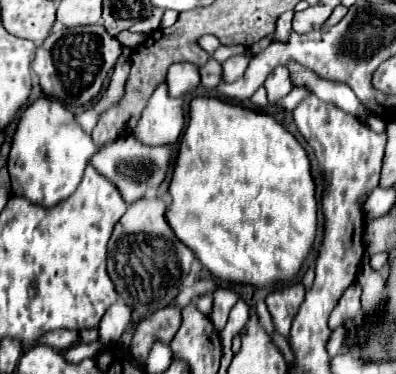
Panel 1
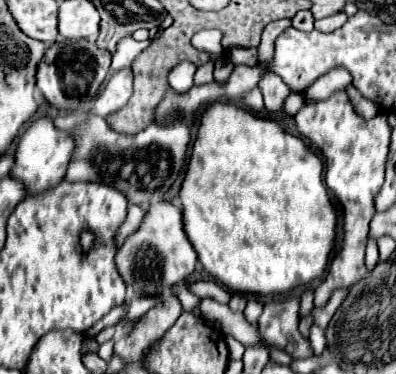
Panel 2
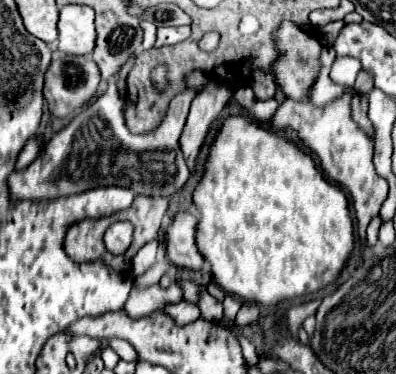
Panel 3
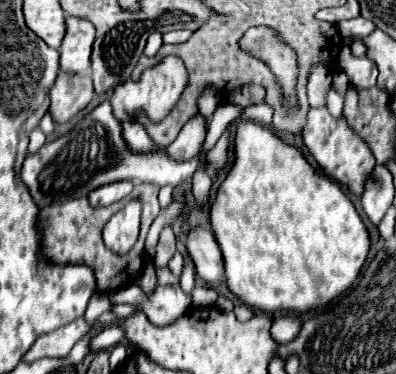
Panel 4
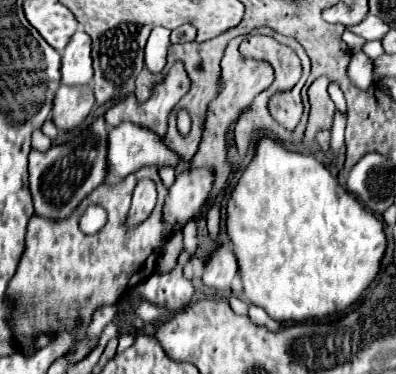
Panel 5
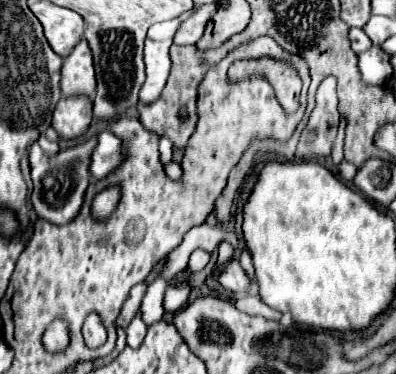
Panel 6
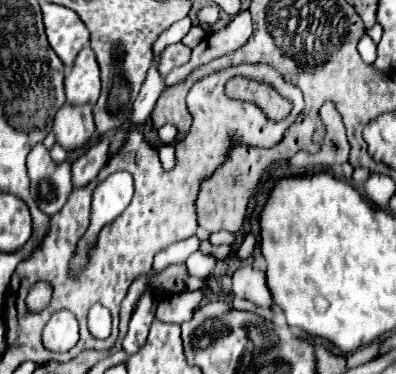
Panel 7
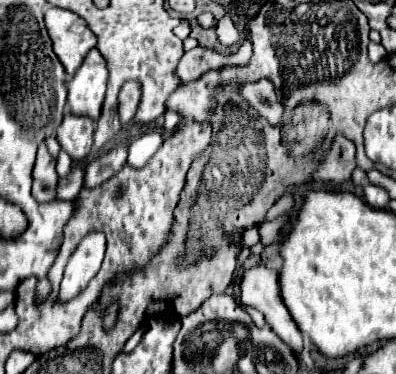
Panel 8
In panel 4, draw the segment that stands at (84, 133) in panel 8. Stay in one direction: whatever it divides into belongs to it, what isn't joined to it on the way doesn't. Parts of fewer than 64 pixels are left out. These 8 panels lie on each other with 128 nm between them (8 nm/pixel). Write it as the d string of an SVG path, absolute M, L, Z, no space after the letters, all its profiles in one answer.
M60 72L54 88L50 90L50 114L56 124L64 124L84 110L92 98L94 86L90 76L68 76L66 72Z

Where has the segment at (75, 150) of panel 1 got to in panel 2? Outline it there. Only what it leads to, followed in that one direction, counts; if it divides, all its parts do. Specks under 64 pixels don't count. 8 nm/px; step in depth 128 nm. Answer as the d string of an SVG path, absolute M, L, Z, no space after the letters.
M48 116L34 118L30 122L30 126L26 128L26 132L18 140L18 148L14 152L16 164L12 168L12 178L20 180L28 188L30 196L40 194L48 188L54 188L56 184L62 182L68 160L72 156L72 148L74 148L74 144L72 144L70 134L56 130L52 124L52 118L48 118Z

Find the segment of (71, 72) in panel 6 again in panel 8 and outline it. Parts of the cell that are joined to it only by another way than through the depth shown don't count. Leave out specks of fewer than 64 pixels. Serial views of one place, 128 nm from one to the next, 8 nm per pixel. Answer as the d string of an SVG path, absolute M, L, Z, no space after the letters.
M94 48L84 64L78 68L74 78L68 82L68 108L76 116L92 118L94 122L100 118L102 102L106 94L108 68L102 54Z

